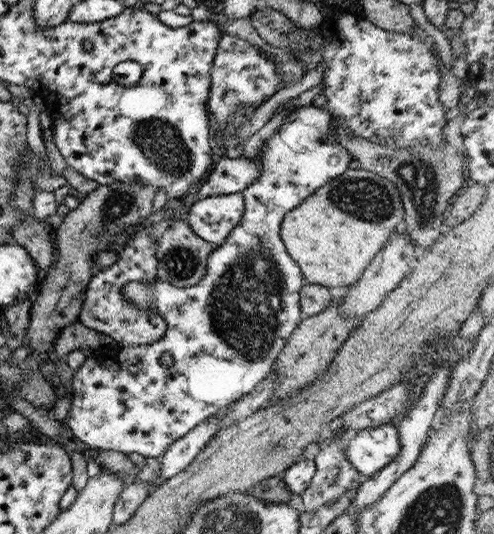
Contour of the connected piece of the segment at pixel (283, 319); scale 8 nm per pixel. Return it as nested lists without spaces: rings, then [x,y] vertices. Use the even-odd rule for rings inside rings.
[[[312,104],[299,106],[259,147],[256,161],[260,165],[260,174],[239,192],[244,207],[241,220],[221,245],[213,247],[203,277],[197,283],[175,287],[156,278],[148,284],[130,281],[121,288],[124,299],[134,303],[138,309],[158,313],[166,326],[162,336],[154,342],[128,346],[115,343],[116,348],[98,349],[72,373],[71,407],[63,426],[74,438],[87,448],[112,450],[125,455],[137,453],[143,458],[159,459],[173,441],[201,425],[209,415],[227,409],[270,372],[277,354],[301,320],[298,293],[306,283],[281,241],[280,223],[291,209],[316,189],[341,175],[352,160],[349,152],[330,138],[330,120],[325,109]],[[162,353],[172,355],[174,360],[171,365],[161,365],[158,359]]]

